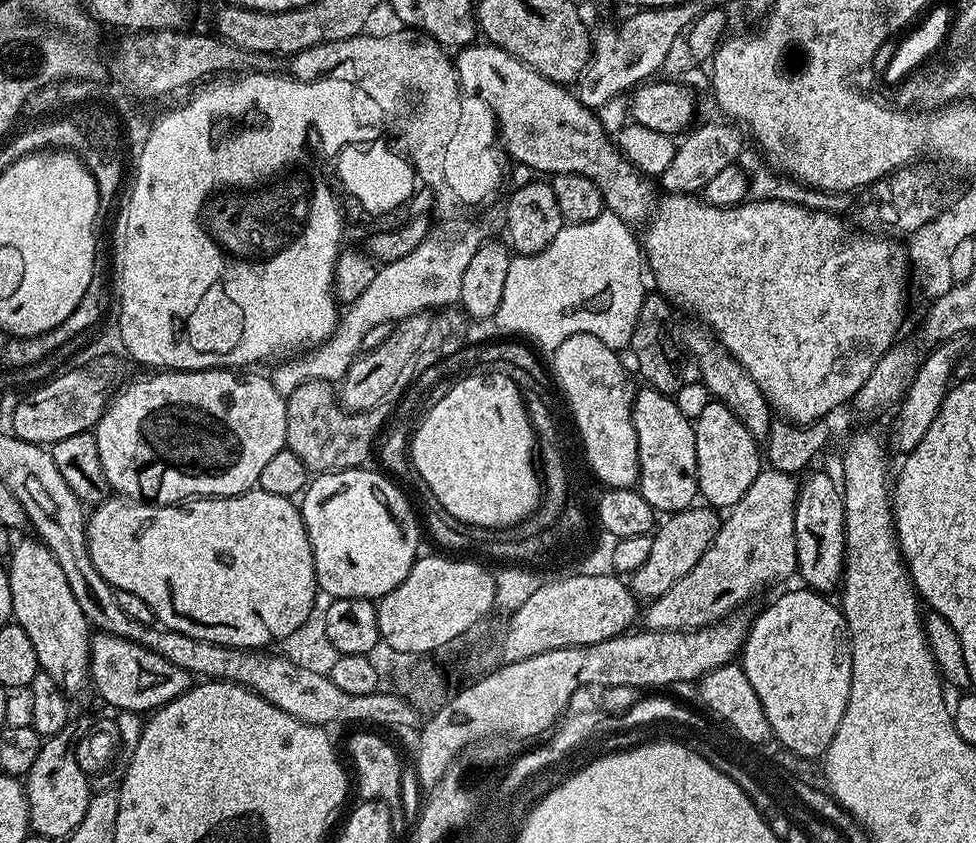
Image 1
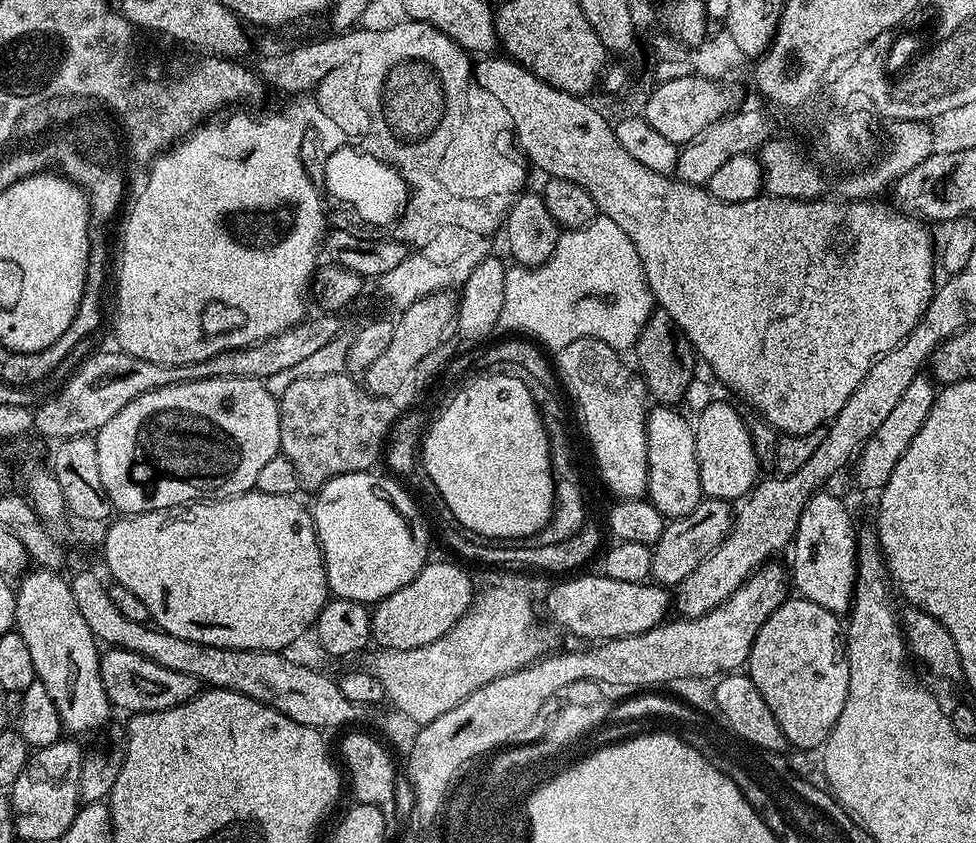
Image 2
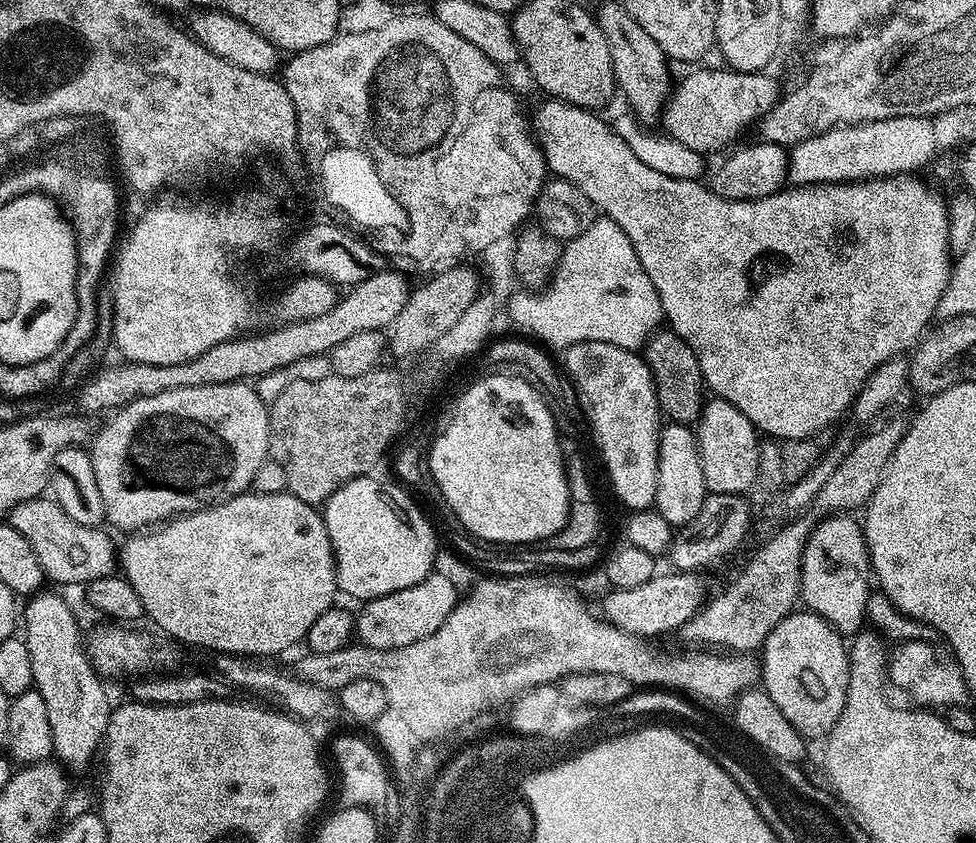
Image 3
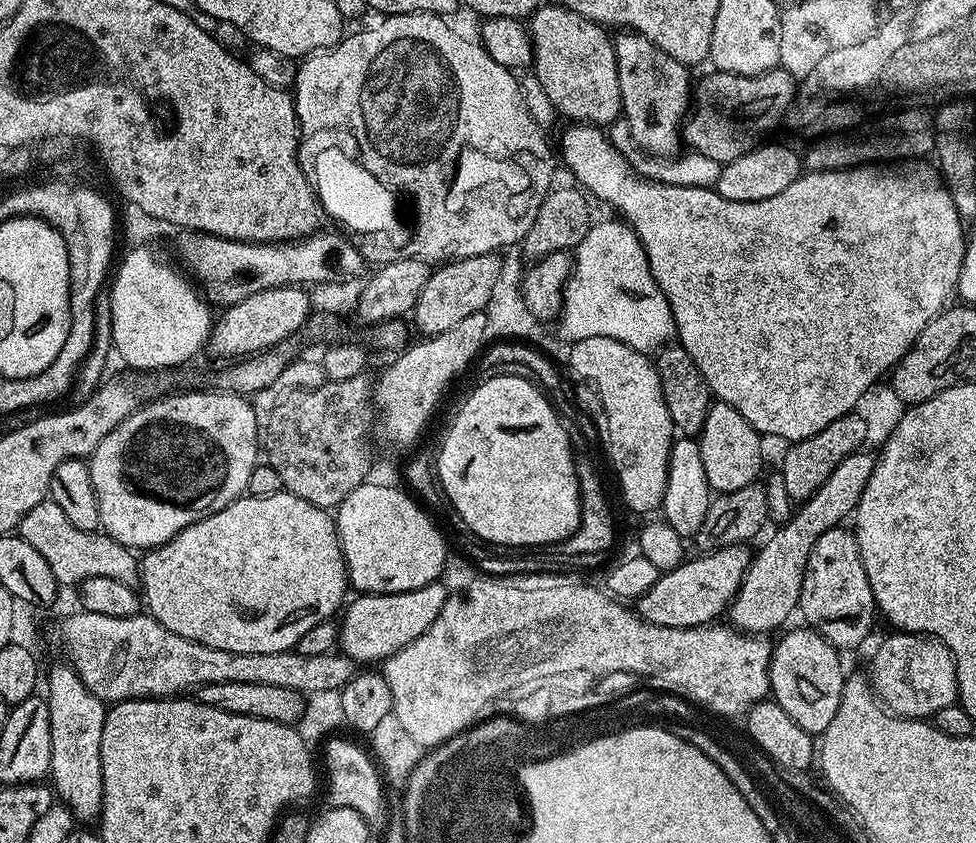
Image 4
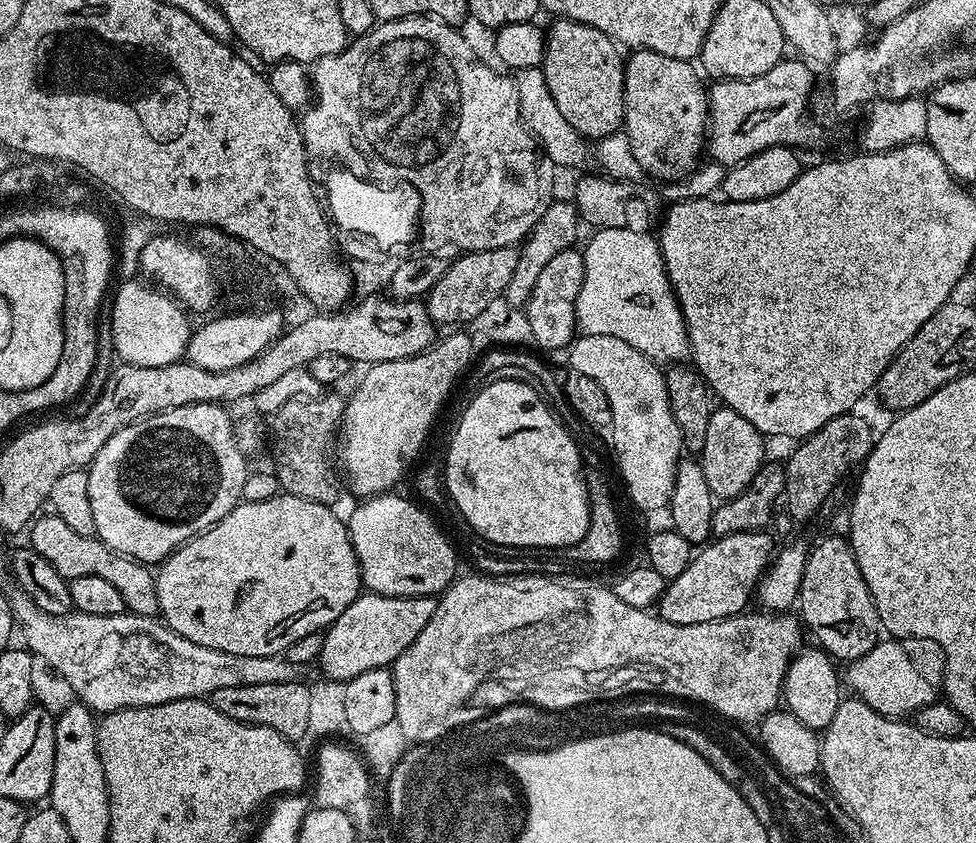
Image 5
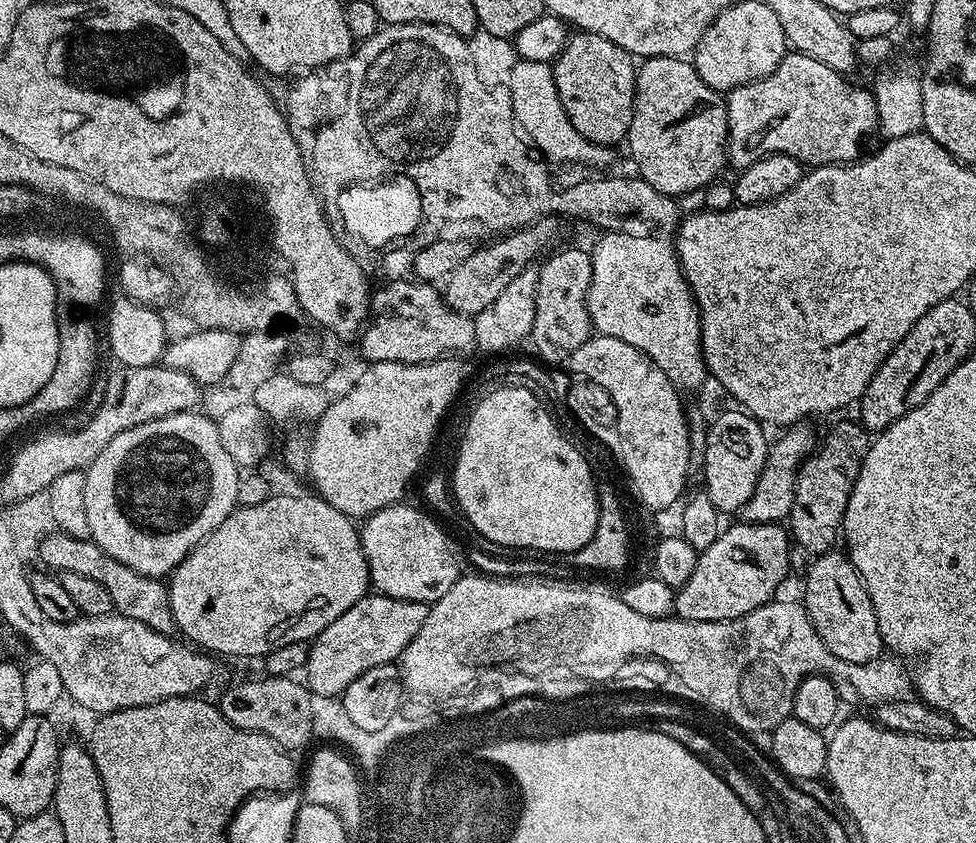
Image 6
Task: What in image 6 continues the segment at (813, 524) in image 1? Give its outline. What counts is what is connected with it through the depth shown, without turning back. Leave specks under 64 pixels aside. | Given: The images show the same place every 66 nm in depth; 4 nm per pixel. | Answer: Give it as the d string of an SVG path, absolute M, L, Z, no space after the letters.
M833 550L811 561L804 576L802 603L808 611L818 638L826 642L826 650L838 659L855 664L868 664L879 660L885 651L884 640L878 630L878 618L874 618L874 606L858 570L843 551Z

